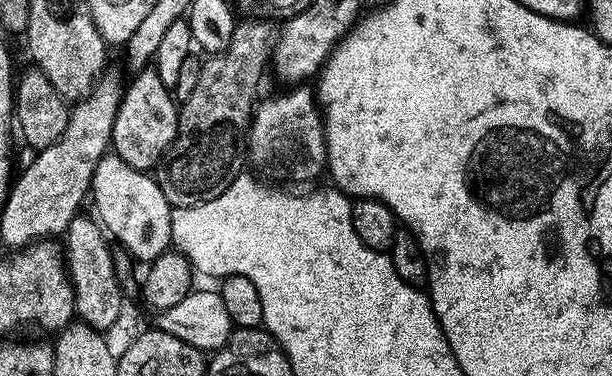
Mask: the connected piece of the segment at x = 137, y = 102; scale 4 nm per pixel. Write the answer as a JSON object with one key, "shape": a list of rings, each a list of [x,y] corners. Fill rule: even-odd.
{"shape":[[[152,67],[137,70],[121,94],[116,123],[112,127],[112,149],[124,163],[143,171],[150,171],[166,156],[178,130],[179,106],[170,98],[171,90],[160,83],[160,75]]]}

